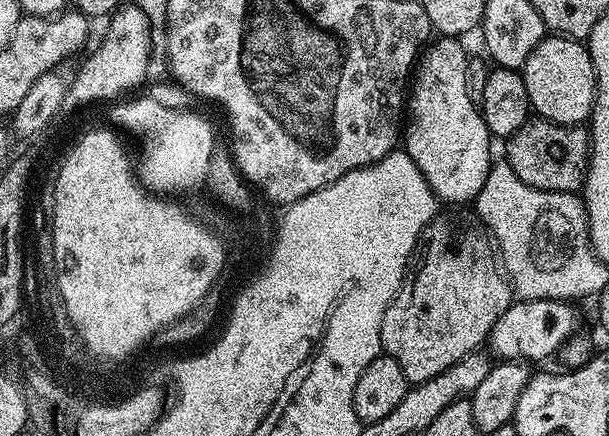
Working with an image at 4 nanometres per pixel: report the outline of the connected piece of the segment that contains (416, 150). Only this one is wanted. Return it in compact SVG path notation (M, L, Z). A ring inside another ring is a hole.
M439 37L420 54L413 71L413 82L409 87L409 114L405 119L405 150L409 157L421 169L425 181L431 186L436 200L447 203L470 204L481 193L485 177L493 162L491 130L485 125L482 110L473 101L469 101L469 88L465 86L465 73L469 54L455 37Z

